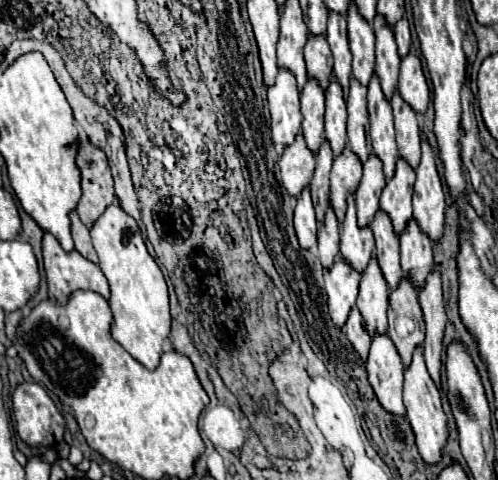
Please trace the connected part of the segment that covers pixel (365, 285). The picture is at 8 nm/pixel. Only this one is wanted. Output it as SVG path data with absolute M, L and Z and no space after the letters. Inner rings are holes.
M372 257L370 265L366 267L360 279L360 293L356 303L366 321L366 329L370 337L384 335L388 329L388 321L386 321L388 295L390 295L390 289L386 287L386 281L382 279L382 271L376 263L376 257Z

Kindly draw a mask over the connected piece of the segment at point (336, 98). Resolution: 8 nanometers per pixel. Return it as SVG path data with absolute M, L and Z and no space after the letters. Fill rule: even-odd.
M332 77L330 87L326 89L326 141L332 147L334 157L338 157L344 147L346 147L346 103L342 97L342 89L336 81L336 77Z

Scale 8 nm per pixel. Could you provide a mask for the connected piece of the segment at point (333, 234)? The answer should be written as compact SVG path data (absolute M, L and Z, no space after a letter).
M328 207L324 227L318 231L318 251L316 251L324 271L328 271L338 257L338 239L340 239L338 221L336 221L336 215L334 215L332 207Z

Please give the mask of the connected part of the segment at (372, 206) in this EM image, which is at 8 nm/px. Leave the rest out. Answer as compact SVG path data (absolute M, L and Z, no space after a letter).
M370 155L368 161L364 163L364 175L354 197L360 227L368 227L374 215L378 213L378 199L382 195L382 187L386 187L382 161L376 155Z

